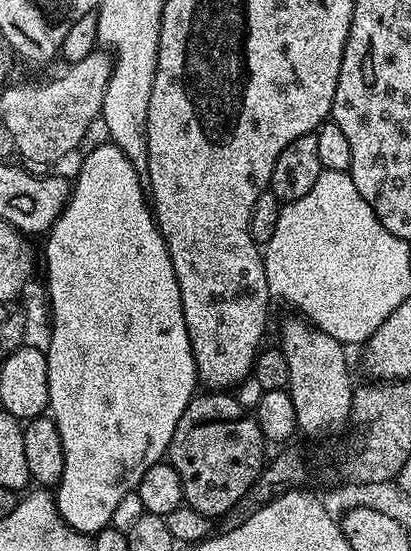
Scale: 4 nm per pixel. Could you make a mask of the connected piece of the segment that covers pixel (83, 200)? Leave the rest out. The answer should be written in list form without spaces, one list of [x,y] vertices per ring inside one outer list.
[[[110,142],[99,144],[83,160],[79,168],[79,177],[73,180],[71,195],[63,212],[53,222],[51,231],[46,233],[47,240],[47,296],[51,299],[51,337],[45,343],[47,369],[49,370],[49,415],[61,434],[61,446],[65,450],[65,470],[61,474],[53,499],[59,517],[74,532],[94,534],[108,527],[115,511],[123,504],[127,495],[138,489],[141,478],[149,466],[160,463],[167,456],[167,447],[171,445],[173,430],[181,422],[181,414],[189,406],[192,396],[197,392],[197,373],[193,346],[189,342],[189,330],[185,326],[185,310],[181,306],[181,286],[177,286],[177,274],[173,270],[171,255],[165,238],[155,223],[154,211],[149,207],[149,196],[145,191],[141,174],[129,162],[129,158],[118,146]]]

